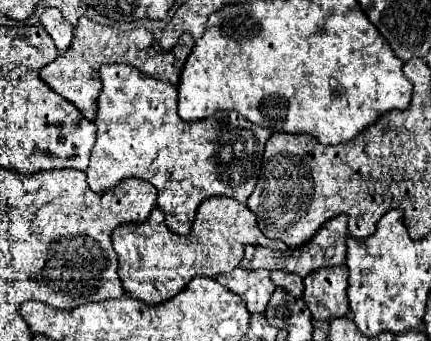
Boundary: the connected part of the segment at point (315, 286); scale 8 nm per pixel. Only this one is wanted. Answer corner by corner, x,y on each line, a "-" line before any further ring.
345,265
323,267
303,279
303,301
309,307
313,319
331,321
349,315
347,279
349,271

